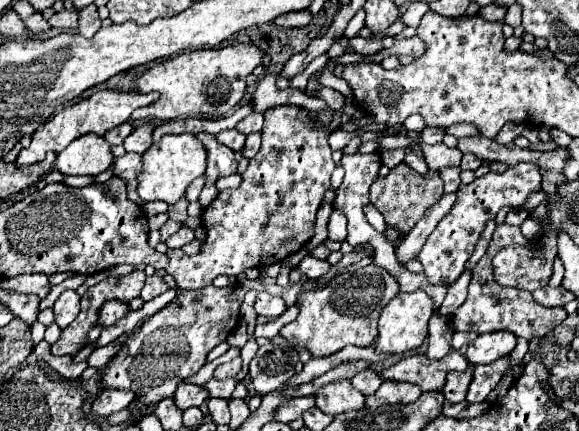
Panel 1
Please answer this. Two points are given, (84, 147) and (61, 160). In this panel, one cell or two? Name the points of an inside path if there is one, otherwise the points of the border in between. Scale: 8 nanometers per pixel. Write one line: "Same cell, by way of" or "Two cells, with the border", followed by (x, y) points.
Same cell, by way of (72, 153)

